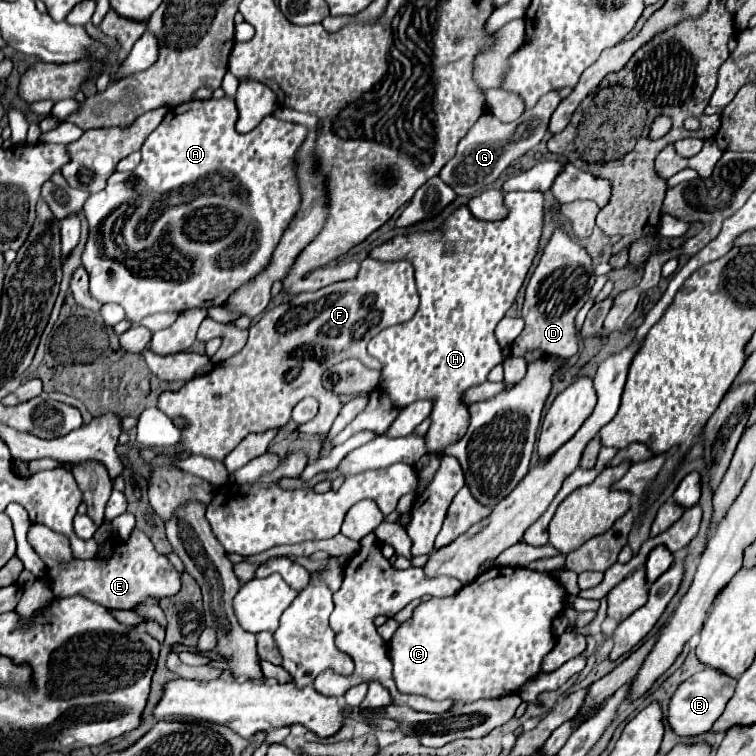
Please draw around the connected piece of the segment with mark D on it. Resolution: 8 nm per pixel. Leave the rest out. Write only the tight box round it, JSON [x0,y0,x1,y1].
[512,228,594,358]

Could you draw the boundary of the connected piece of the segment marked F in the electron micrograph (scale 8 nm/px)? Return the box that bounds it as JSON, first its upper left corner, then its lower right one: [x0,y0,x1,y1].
[158,258,418,460]

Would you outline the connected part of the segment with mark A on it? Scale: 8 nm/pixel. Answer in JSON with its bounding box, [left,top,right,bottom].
[82,98,306,326]

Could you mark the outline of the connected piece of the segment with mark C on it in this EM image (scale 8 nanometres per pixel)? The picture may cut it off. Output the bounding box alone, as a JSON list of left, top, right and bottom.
[388,566,566,706]

